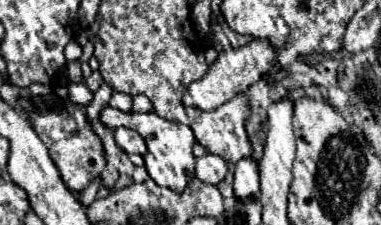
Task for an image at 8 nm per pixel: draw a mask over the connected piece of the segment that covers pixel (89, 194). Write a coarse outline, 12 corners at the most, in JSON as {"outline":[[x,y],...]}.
{"outline":[[100,178],[88,184],[80,192],[80,202],[84,206],[96,200],[96,192],[102,186]]}

